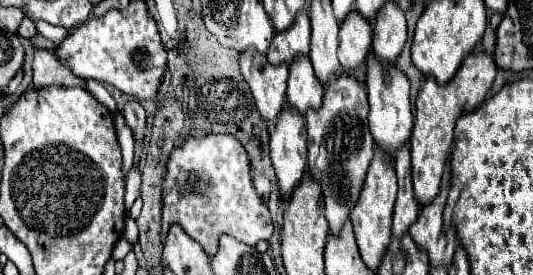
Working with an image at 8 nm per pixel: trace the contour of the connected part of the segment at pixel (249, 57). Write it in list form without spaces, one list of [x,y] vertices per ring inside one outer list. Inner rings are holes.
[[[248,48],[240,54],[240,70],[252,90],[260,116],[266,120],[268,128],[272,130],[276,116],[286,104],[288,64],[282,62],[274,66],[268,62],[264,54],[256,52],[254,48]]]

